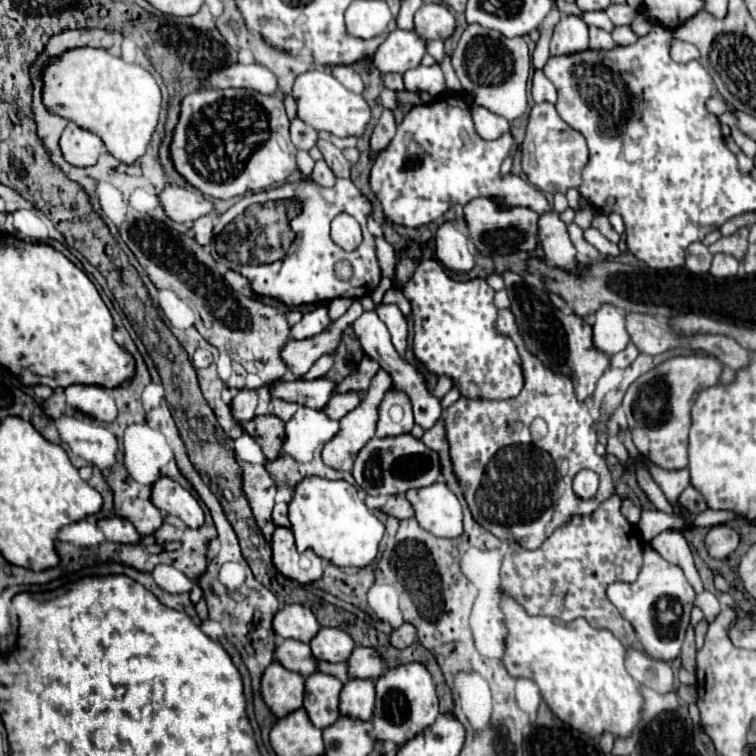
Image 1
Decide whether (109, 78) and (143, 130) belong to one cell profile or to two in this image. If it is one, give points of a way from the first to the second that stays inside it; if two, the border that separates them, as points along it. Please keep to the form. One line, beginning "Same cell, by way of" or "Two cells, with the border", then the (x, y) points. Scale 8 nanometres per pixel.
Same cell, by way of (116, 109)

